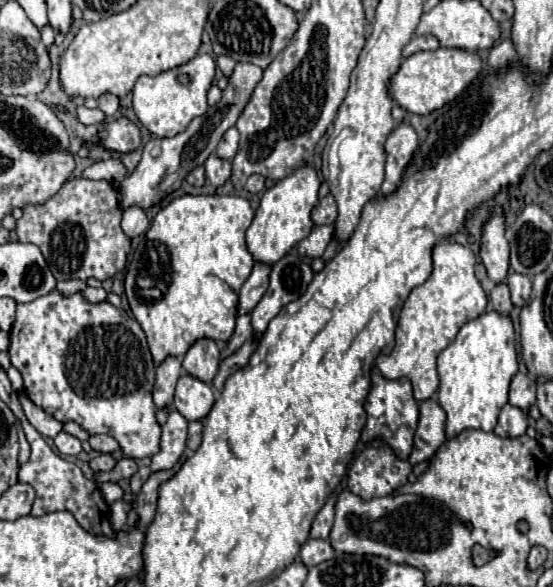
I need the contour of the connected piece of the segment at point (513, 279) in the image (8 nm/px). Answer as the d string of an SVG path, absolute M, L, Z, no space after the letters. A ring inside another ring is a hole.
M511 272L507 276L507 282L505 282L511 290L511 300L515 306L523 306L523 302L527 302L529 294L531 294L531 278L525 276L525 274L519 274L519 272Z

